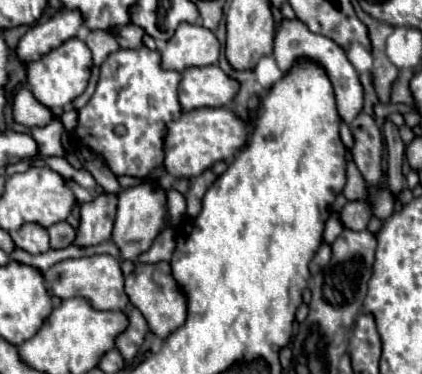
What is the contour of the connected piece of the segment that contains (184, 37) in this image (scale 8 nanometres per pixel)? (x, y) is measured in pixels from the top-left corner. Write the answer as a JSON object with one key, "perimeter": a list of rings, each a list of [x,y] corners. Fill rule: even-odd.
{"perimeter":[[[182,23],[172,39],[166,41],[166,47],[160,53],[164,69],[184,71],[186,67],[204,67],[218,63],[220,43],[212,31],[206,31],[202,25]]]}

